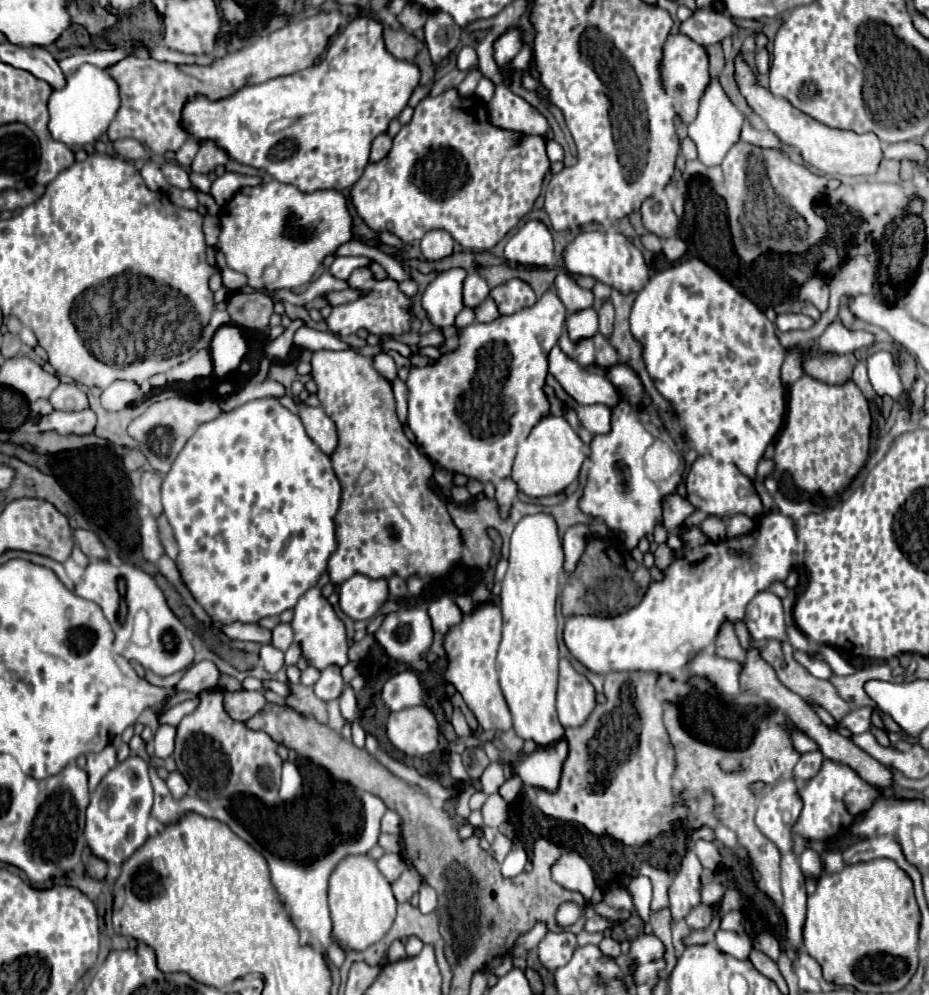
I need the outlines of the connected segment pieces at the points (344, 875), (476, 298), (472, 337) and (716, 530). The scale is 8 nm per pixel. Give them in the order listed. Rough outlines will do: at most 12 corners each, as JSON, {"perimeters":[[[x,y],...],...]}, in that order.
{"perimeters":[[[371,856],[329,878],[333,934],[365,950],[393,926],[397,902]],[[477,272],[463,282],[463,304],[477,308],[489,296],[489,284]],[[567,308],[459,332],[407,378],[429,460],[481,482],[511,474],[549,412],[547,354]],[[717,517],[704,520],[706,534],[714,542],[726,538],[726,526]]]}

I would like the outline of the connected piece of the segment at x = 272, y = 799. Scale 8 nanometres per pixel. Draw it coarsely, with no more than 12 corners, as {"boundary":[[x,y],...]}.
{"boundary":[[221,688],[179,722],[173,758],[199,798],[279,800],[279,744],[235,722]]}

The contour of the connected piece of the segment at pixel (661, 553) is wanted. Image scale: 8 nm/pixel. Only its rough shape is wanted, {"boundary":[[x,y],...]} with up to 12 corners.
{"boundary":[[659,544],[655,566],[667,568],[673,560],[673,550],[667,544]]}

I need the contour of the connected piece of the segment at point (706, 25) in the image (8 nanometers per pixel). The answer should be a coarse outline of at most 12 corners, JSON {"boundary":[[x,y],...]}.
{"boundary":[[703,8],[681,32],[703,48],[737,34],[733,18]]}

